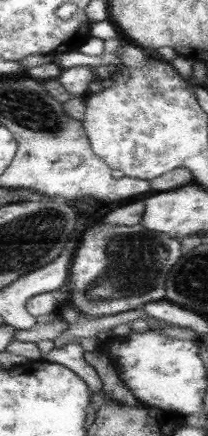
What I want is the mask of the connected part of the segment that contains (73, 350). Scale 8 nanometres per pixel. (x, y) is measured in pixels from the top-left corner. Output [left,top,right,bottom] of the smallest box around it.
[43,340,103,394]

